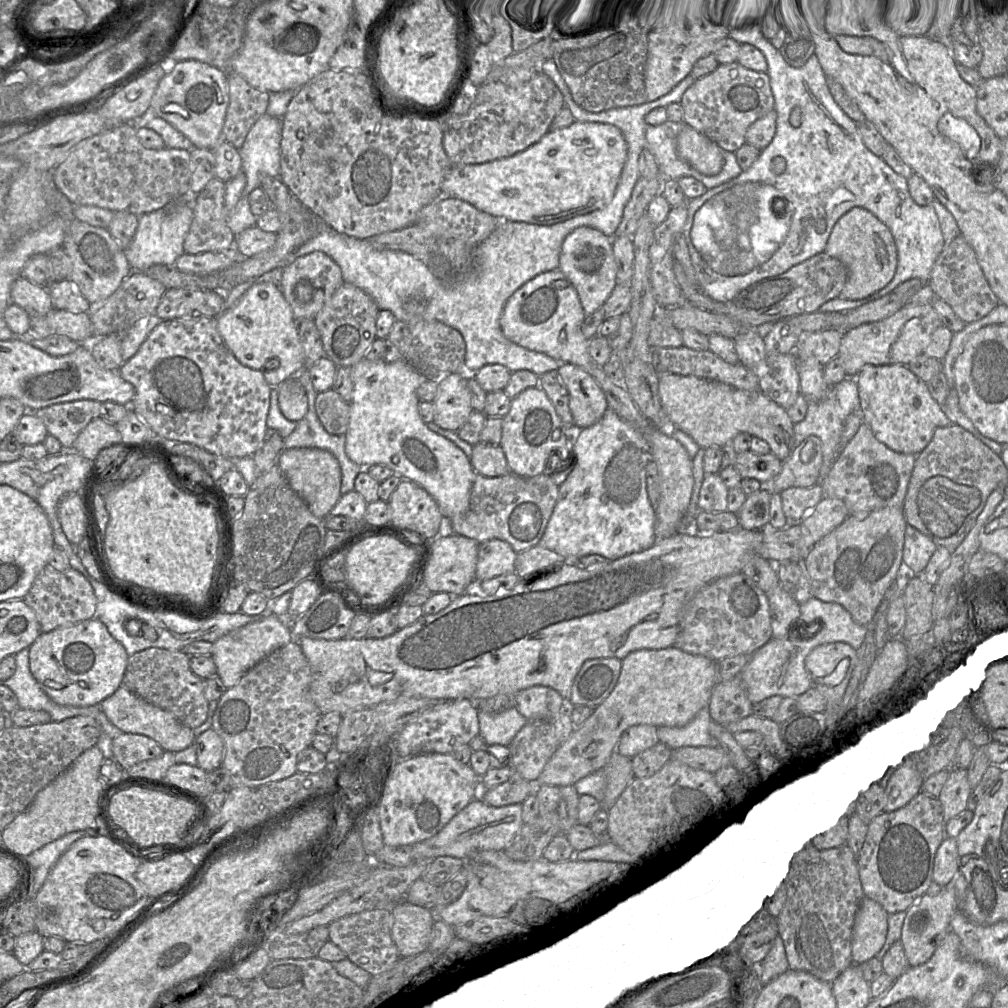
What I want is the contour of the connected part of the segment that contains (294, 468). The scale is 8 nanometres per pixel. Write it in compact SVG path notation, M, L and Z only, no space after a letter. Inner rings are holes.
M318 448L283 449L277 465L282 470L291 488L306 502L310 511L318 518L325 518L341 495L342 473L335 456Z

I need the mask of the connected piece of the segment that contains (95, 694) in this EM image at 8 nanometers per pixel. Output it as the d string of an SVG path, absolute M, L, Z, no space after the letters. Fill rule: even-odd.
M93 617L41 633L29 647L30 672L46 695L62 706L99 705L121 687L128 655L107 627Z

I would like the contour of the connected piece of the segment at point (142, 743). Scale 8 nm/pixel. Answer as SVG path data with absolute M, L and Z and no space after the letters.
M122 733L113 740L112 752L114 761L123 770L128 770L139 762L161 756L164 750L147 736Z

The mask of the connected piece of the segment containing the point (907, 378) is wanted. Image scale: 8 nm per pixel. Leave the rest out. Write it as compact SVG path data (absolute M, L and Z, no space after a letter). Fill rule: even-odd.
M903 364L866 365L855 377L863 422L888 448L918 455L931 441L937 428L951 422L930 394L926 382Z

